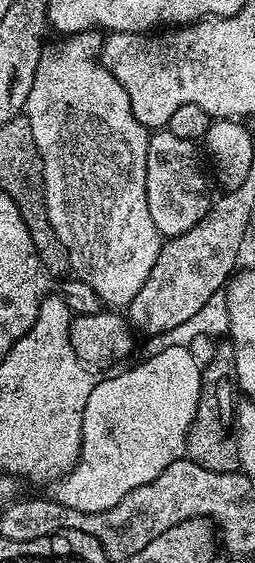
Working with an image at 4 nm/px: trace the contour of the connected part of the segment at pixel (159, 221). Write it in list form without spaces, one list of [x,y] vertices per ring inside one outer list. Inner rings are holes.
[[[158,130],[151,135],[148,146],[148,211],[152,213],[152,222],[164,238],[179,236],[209,210],[212,203],[210,188],[206,185],[206,176],[202,173],[202,160],[198,157],[200,148],[195,141],[176,138],[169,130]]]

